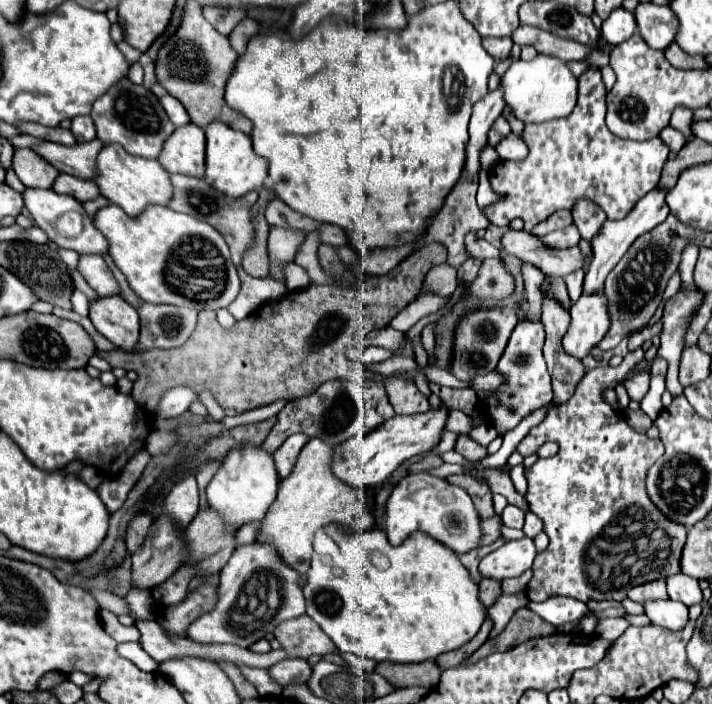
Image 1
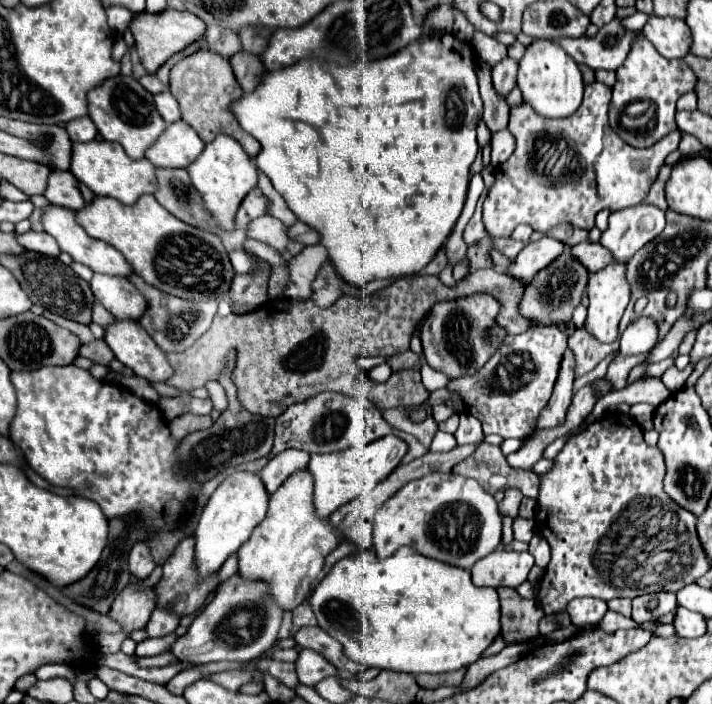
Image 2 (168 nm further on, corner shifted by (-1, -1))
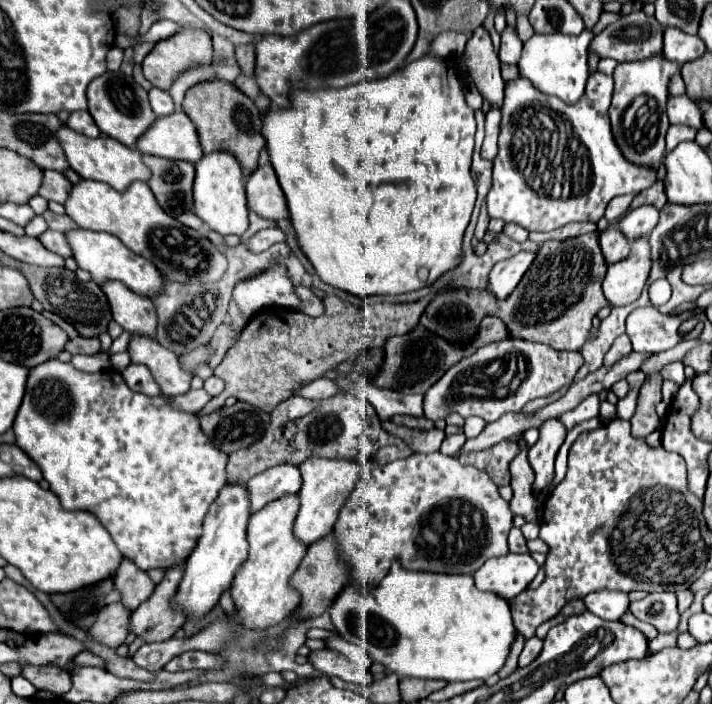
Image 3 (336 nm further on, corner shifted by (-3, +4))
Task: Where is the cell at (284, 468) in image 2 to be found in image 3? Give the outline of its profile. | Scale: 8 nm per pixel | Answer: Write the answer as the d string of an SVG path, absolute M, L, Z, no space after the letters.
M273 466L245 484L249 492L249 512L261 510L265 504L287 494L297 494L301 488L301 472L293 466Z

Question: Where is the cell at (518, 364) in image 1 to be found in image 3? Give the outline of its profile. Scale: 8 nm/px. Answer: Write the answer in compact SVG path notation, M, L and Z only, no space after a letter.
M511 338L493 342L479 348L473 356L459 360L425 392L423 416L437 422L445 420L449 412L457 412L463 418L479 416L487 422L495 422L503 414L519 412L527 402L549 396L563 384L573 382L581 366L583 356L579 352L557 352L545 344Z

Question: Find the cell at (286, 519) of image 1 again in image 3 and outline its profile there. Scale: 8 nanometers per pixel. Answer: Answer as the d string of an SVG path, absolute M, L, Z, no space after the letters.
M297 494L267 504L249 518L249 560L243 564L241 572L237 572L231 586L231 598L235 602L237 616L241 618L241 626L245 630L267 630L275 624L281 624L299 606L301 596L297 596L297 590L289 588L289 578L299 568L299 562L303 560L307 548L299 540L293 540L295 516Z

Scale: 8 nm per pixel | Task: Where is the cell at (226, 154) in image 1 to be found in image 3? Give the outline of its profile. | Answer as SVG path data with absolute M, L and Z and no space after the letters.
M225 152L207 154L195 164L195 170L197 174L193 184L193 214L199 216L211 230L215 230L221 236L227 234L241 236L249 228L249 220L247 220L245 180L235 156Z

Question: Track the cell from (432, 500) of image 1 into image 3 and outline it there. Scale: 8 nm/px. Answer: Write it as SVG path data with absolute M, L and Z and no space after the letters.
M433 452L433 454L411 454L409 458L403 458L403 460L395 460L391 464L385 464L385 466L377 466L373 470L369 470L367 474L363 474L359 478L359 482L355 484L353 492L349 494L349 498L345 500L341 512L339 512L339 518L335 522L335 536L337 536L337 554L341 554L339 558L351 568L351 584L355 588L361 588L361 590L369 590L369 588L375 588L383 578L385 574L389 572L391 564L393 562L399 562L405 570L417 570L417 572L435 572L435 574L475 574L489 558L495 558L495 556L505 556L509 554L509 548L507 548L507 536L509 536L509 530L513 528L513 512L509 510L509 502L503 500L497 492L497 486L495 482L479 468L473 468L473 466L461 466L457 458L451 458L451 456L443 456L441 452Z

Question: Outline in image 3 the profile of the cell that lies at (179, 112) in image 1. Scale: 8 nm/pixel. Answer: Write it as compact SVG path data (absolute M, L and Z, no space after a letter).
M159 88L149 90L149 104L157 116L167 116L167 114L175 112L175 106L173 106L169 92L161 92Z

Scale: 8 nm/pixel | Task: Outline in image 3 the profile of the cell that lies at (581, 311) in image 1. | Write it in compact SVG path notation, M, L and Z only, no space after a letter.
M645 236L631 242L631 254L607 268L603 280L605 298L611 306L625 306L639 298L651 270L649 240Z

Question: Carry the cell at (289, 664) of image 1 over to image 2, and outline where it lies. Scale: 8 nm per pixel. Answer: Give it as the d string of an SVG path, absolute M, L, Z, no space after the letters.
M303 649L295 661L297 665L297 677L303 685L313 687L315 683L319 683L321 679L329 677L329 675L339 675L337 669L323 659L319 653L311 651L311 649Z

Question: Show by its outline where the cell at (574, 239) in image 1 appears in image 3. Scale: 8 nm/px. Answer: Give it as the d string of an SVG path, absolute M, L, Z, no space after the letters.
M519 252L517 256L497 262L487 276L487 290L499 300L507 298L519 284L525 270L531 266L533 256L535 252Z

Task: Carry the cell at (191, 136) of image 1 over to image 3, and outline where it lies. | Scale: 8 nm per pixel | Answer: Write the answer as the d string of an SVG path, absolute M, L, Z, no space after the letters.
M173 112L169 116L157 118L147 128L147 132L141 134L135 148L141 154L187 160L193 164L203 156L195 126L183 112Z

